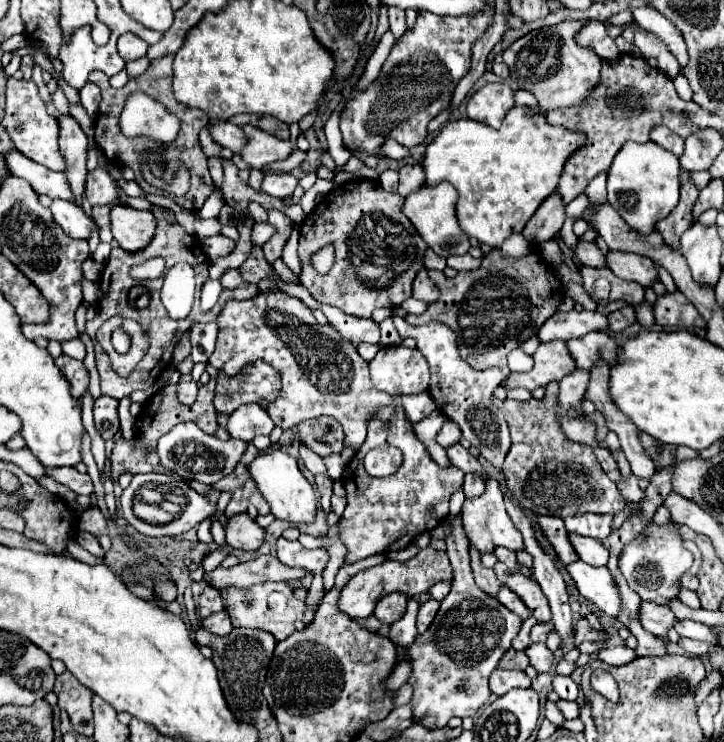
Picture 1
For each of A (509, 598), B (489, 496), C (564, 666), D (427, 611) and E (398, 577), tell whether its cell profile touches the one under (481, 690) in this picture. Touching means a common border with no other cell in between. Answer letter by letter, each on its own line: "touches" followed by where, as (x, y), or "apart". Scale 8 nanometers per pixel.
A: touches (509, 608)
B: touches (464, 529)
C: apart
D: touches (432, 621)
E: touches (450, 564)

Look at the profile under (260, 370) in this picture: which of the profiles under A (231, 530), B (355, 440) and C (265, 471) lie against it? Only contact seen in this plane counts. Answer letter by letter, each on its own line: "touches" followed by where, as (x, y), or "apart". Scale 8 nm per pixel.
A: apart
B: touches (251, 363)
C: apart

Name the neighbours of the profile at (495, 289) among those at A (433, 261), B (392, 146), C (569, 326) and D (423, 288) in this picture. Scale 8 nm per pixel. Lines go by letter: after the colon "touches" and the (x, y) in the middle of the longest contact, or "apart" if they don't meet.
A: touches (435, 269)
B: apart
C: touches (545, 323)
D: touches (435, 285)

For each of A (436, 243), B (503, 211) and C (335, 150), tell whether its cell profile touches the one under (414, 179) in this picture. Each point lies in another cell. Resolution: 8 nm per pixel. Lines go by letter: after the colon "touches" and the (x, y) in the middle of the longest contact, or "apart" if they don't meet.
A: touches (414, 191)
B: touches (424, 171)
C: apart

